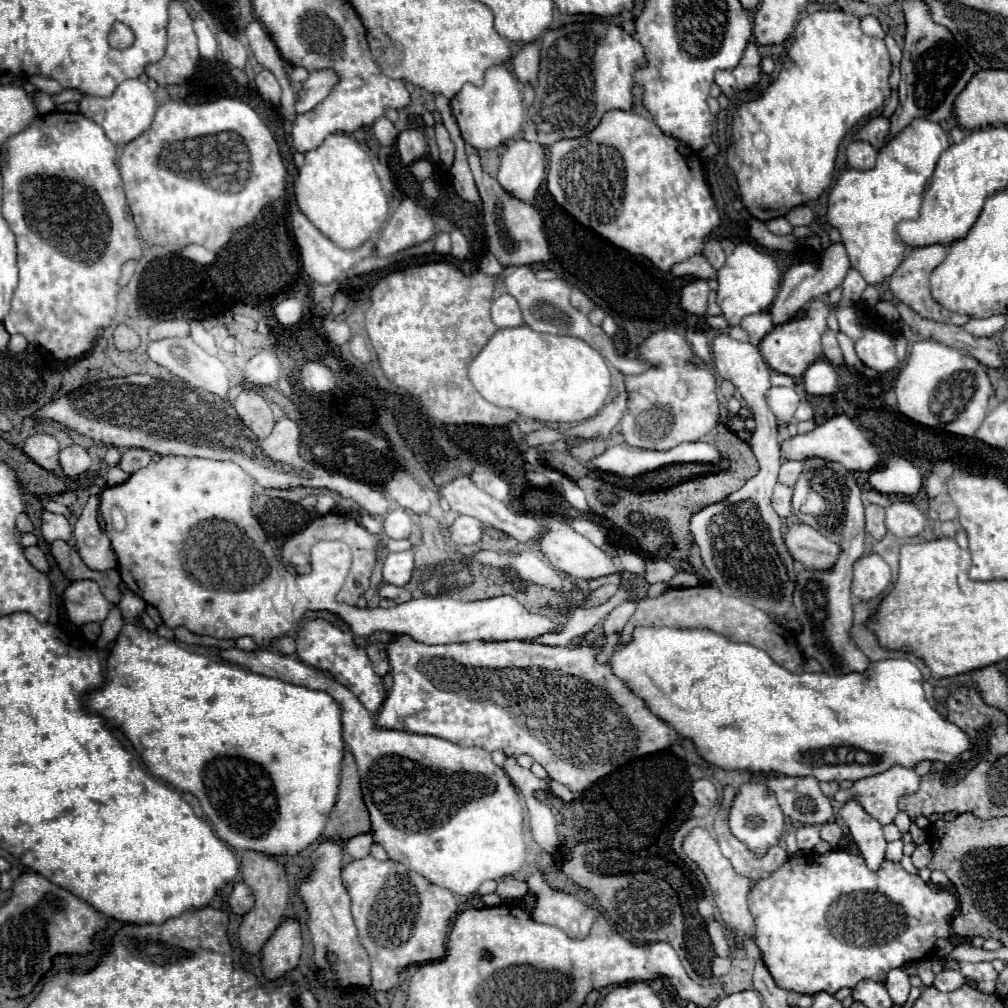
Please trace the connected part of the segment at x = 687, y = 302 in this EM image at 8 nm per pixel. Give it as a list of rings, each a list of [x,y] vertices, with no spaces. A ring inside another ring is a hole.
[[[696,279],[688,285],[684,285],[682,289],[682,307],[688,311],[688,313],[694,313],[694,315],[704,315],[706,311],[706,299],[708,299],[708,283],[704,279]]]

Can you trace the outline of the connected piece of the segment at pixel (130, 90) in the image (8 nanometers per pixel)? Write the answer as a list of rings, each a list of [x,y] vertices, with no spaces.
[[[128,79],[122,81],[110,97],[82,97],[82,101],[78,103],[78,111],[82,115],[88,115],[88,119],[100,123],[114,145],[126,145],[150,127],[156,113],[156,105],[156,95],[148,89],[146,83],[142,83],[140,79]]]

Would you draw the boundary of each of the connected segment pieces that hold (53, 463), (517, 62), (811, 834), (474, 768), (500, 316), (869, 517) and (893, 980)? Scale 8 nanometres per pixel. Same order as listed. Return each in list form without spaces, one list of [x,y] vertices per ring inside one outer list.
[[[46,433],[32,435],[24,443],[24,453],[46,471],[54,471],[58,467],[58,451],[58,441]]]
[[[526,43],[512,59],[514,73],[518,81],[522,83],[532,83],[536,81],[538,75],[538,45],[536,43]]]
[[[802,825],[798,829],[798,847],[804,849],[814,849],[820,843],[820,829],[816,825]]]
[[[212,647],[210,651],[218,653],[222,659],[248,667],[260,675],[276,675],[286,683],[300,683],[302,687],[312,687],[318,691],[328,691],[344,707],[342,725],[344,725],[344,743],[350,747],[360,777],[362,777],[362,795],[370,811],[374,843],[380,843],[392,861],[406,865],[408,869],[424,875],[430,883],[450,889],[456,895],[472,895],[488,879],[502,879],[514,875],[526,863],[526,835],[524,835],[524,805],[516,787],[506,777],[506,773],[492,763],[488,751],[478,747],[462,747],[446,739],[430,735],[412,735],[404,731],[386,731],[376,729],[372,715],[364,705],[348,691],[344,685],[324,675],[322,671],[312,669],[300,659],[292,659],[282,653],[268,649],[242,651],[238,647],[220,649]]]
[[[504,293],[496,301],[492,301],[492,321],[496,323],[498,329],[524,325],[520,309],[516,307],[516,299],[512,299],[508,293]]]
[[[868,505],[866,507],[866,531],[880,541],[886,535],[886,525],[884,525],[884,509],[878,505]]]
[[[892,969],[888,971],[888,977],[886,977],[886,989],[892,1001],[896,1005],[902,1005],[910,993],[910,977],[902,969]]]

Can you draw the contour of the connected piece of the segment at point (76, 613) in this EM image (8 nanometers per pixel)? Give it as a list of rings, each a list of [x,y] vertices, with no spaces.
[[[76,581],[64,591],[64,607],[74,625],[102,623],[108,615],[110,601],[100,593],[96,581]]]

